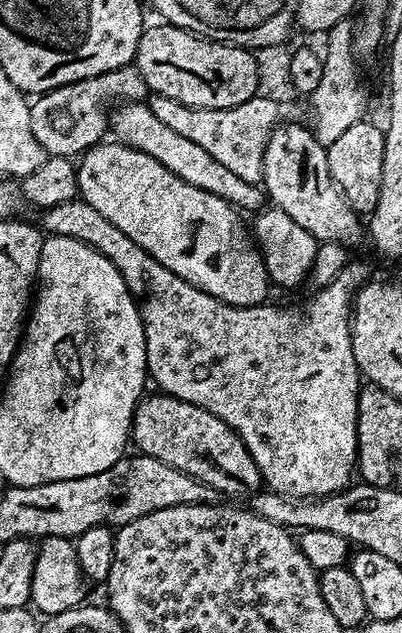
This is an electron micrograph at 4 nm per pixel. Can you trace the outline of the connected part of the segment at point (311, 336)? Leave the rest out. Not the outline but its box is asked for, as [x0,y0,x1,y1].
[43,199,369,499]

